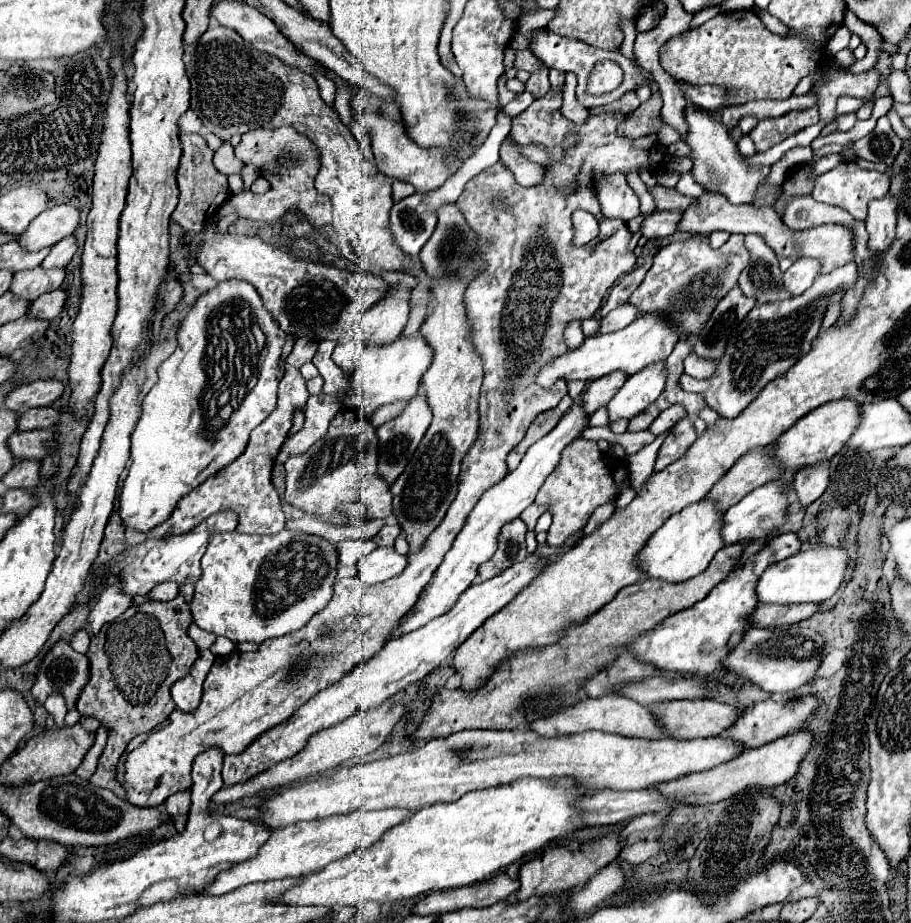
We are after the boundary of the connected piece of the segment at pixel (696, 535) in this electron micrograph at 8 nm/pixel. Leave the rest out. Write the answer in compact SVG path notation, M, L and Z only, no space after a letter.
M701 499L669 517L665 525L657 529L655 535L641 549L639 565L645 571L645 577L659 577L677 583L705 571L713 555L725 545L721 539L723 515L725 511L715 511L715 503L707 503L707 499Z

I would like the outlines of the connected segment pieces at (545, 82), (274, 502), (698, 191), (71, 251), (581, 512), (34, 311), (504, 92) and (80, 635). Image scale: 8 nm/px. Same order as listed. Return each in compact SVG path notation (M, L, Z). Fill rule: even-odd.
M541 68L535 73L531 73L531 77L525 85L527 85L527 91L533 93L533 97L543 97L543 93L547 93L547 89L549 89L549 69Z
M307 337L295 339L295 347L293 347L291 355L287 357L285 377L281 379L279 389L277 389L277 409L259 427L255 427L251 431L249 445L239 455L239 459L235 459L235 463L227 465L223 471L215 473L211 479L201 483L195 491L187 493L177 503L173 515L165 523L161 523L159 527L155 527L147 533L147 539L165 539L165 537L171 537L171 535L183 535L185 531L191 531L201 521L205 521L209 515L215 515L219 511L235 511L235 515L239 517L237 533L267 533L267 535L273 535L273 533L279 533L281 529L285 529L287 519L281 511L277 491L271 483L271 469L273 469L275 457L277 457L277 453L279 453L279 449L285 441L285 435L291 427L293 411L297 407L305 407L305 403L309 399L309 391L307 391L305 381L299 373L299 365L311 361L315 351L317 351L317 341L307 339Z
M691 171L681 173L681 179L679 179L679 183L677 183L677 191L679 191L681 195L689 195L689 197L699 197L699 195L705 195L705 193L707 193L705 187L699 185L699 183L693 179Z
M65 237L63 241L55 243L49 251L49 255L43 259L41 267L43 269L57 269L57 267L65 267L71 257L75 255L77 251L77 243L75 243L75 237Z
M579 437L571 445L567 445L559 465L545 479L535 499L537 505L545 505L553 515L553 523L547 531L547 545L561 547L575 531L581 531L585 527L587 519L599 505L613 503L623 493L623 487L627 487L627 483L631 483L631 477L625 461L601 453L595 441Z
M61 289L51 291L51 293L43 293L39 299L29 303L27 315L31 315L31 319L53 319L61 313L65 297L67 295Z
M501 75L497 81L499 104L501 107L504 107L506 104L514 100L518 95L506 89L504 78L506 77L504 75Z
M79 629L79 631L73 633L73 637L71 637L69 643L71 643L71 647L73 647L75 651L87 653L87 647L89 647L89 633L87 633L85 629Z

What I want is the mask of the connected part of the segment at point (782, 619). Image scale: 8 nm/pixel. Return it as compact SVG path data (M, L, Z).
M759 603L751 621L755 627L779 627L793 625L813 617L821 609L821 603L793 603L793 605L763 605Z

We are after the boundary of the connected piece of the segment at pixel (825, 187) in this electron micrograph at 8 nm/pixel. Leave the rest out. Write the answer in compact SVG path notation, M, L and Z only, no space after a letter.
M847 163L847 165L839 165L839 167L819 175L817 181L815 181L815 189L813 189L811 197L815 201L827 203L827 205L839 205L847 213L851 213L855 219L865 219L869 201L881 199L887 193L889 193L889 177L887 177L887 173L865 171L865 169L859 169L855 163Z

